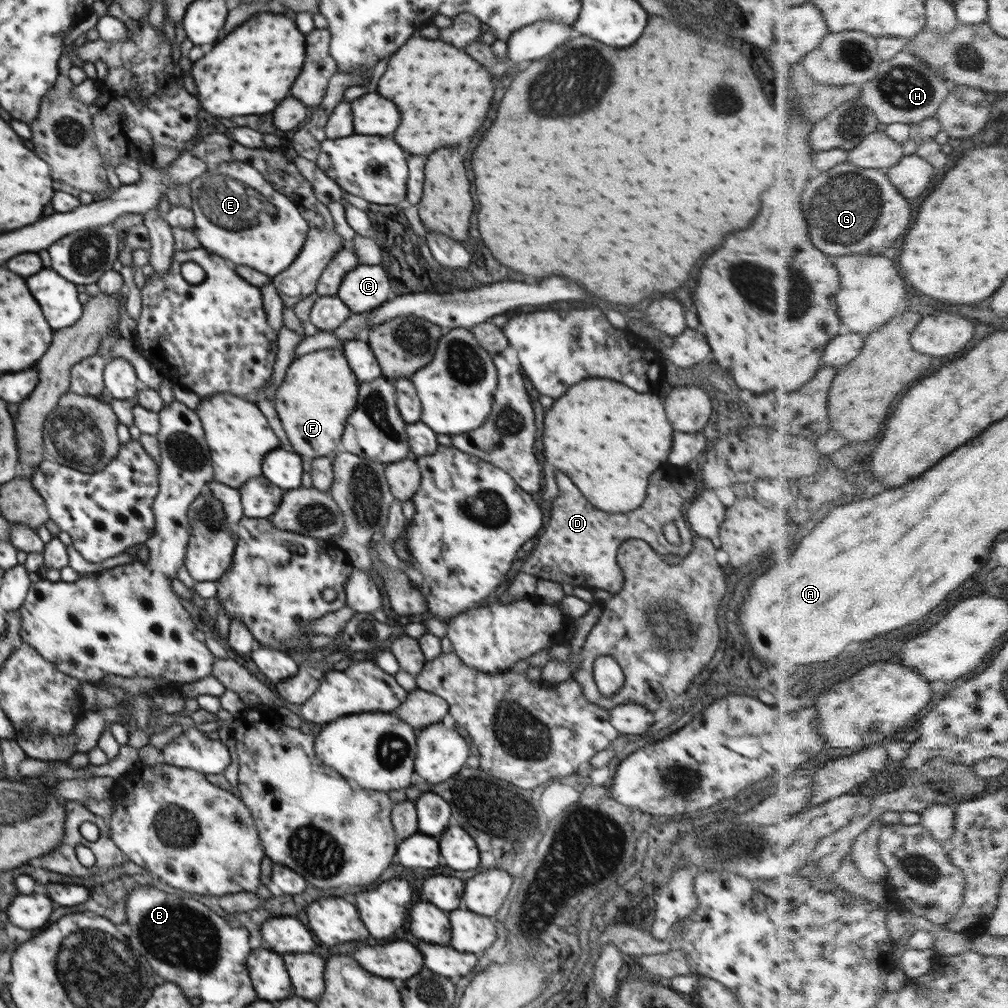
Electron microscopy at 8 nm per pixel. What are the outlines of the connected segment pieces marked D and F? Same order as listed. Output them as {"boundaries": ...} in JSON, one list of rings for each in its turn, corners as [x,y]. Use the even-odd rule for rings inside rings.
{"boundaries":[[[[664,470],[654,472],[646,500],[630,512],[612,514],[596,508],[580,494],[580,490],[572,484],[572,480],[566,474],[556,472],[560,493],[552,501],[548,526],[543,527],[536,538],[534,548],[520,567],[521,572],[526,572],[537,580],[553,580],[560,584],[567,582],[574,587],[590,586],[591,590],[604,590],[616,595],[625,581],[617,563],[617,550],[625,540],[646,541],[662,560],[671,555],[677,556],[680,561],[686,558],[693,547],[692,530],[684,519],[682,504],[695,497],[696,482],[692,474],[686,476],[688,478],[686,484],[678,482],[678,479],[666,480],[666,478],[670,476]],[[669,522],[674,522],[679,530],[681,542],[678,544],[668,542],[662,533],[662,527]]],[[[320,349],[295,358],[273,400],[293,451],[308,458],[328,457],[341,448],[347,418],[355,411],[360,382],[343,351]]]]}

